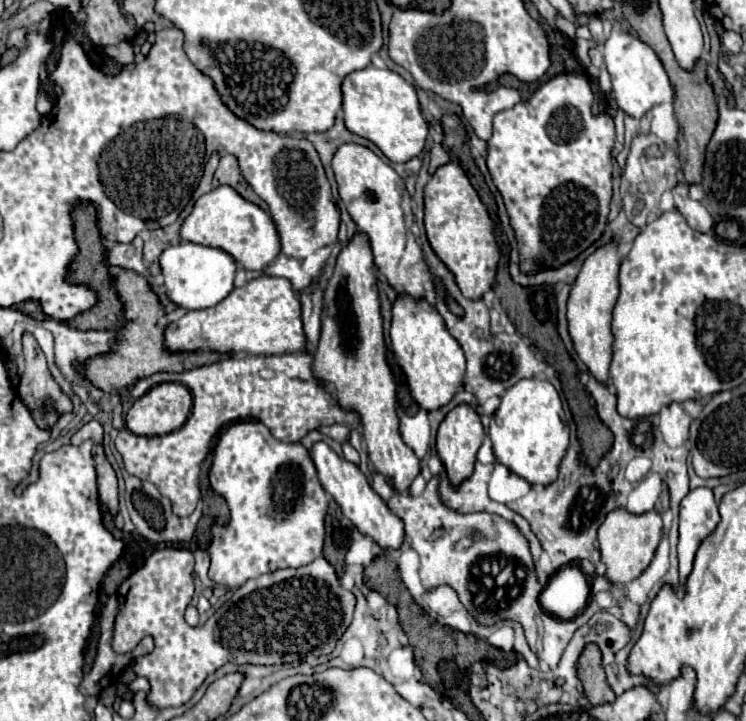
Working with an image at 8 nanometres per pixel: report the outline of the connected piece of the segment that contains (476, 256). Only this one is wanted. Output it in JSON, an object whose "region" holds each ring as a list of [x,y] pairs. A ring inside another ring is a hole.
{"region":[[[456,162],[440,166],[426,184],[424,226],[434,252],[454,272],[462,294],[470,300],[480,300],[494,282],[500,252],[494,240],[488,210],[480,202],[466,172]]]}

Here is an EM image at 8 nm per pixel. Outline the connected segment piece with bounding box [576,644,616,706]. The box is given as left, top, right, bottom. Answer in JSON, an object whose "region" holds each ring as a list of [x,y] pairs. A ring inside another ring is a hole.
{"region":[[[586,644],[578,664],[578,678],[584,686],[584,694],[590,700],[590,704],[606,704],[606,702],[614,702],[614,692],[606,682],[606,674],[602,668],[602,654],[600,648],[596,644]]]}

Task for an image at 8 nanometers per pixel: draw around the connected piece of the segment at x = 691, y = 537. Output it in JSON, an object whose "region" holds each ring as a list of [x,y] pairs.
{"region":[[[694,488],[680,502],[680,542],[678,542],[678,560],[680,560],[680,584],[688,578],[692,570],[692,560],[700,542],[710,536],[720,522],[718,504],[710,488]]]}

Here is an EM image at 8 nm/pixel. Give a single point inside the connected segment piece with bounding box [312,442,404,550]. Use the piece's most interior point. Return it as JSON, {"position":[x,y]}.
{"position":[342,480]}

